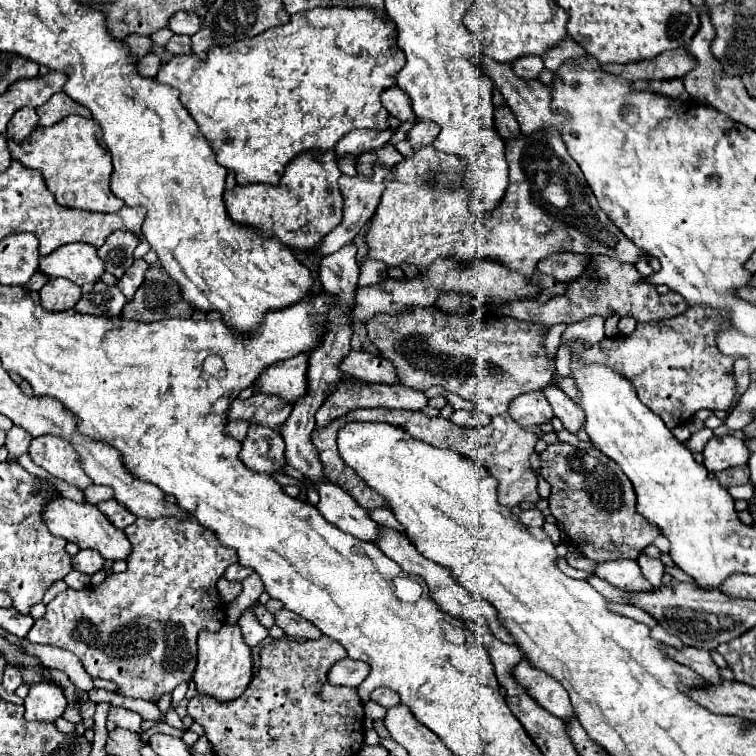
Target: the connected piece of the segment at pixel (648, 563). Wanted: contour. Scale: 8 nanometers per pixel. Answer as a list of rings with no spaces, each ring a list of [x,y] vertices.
[[[640,556],[638,560],[638,566],[644,574],[644,578],[652,584],[652,586],[660,586],[662,582],[662,574],[664,574],[664,564],[660,560],[654,560],[654,558],[648,558],[648,556]]]

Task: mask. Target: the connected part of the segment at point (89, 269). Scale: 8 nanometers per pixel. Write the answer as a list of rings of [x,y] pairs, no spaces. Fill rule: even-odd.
[[[64,244],[52,254],[40,258],[38,272],[48,278],[68,278],[70,282],[82,286],[96,282],[104,274],[104,266],[96,256],[96,248],[88,244]]]

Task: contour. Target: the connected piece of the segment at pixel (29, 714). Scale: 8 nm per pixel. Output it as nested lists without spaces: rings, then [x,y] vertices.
[[[34,684],[30,686],[30,692],[24,700],[24,718],[38,722],[56,722],[56,718],[62,716],[66,706],[66,698],[56,684]]]

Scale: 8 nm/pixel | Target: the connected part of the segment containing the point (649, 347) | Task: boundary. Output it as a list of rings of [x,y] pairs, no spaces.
[[[692,306],[684,314],[656,320],[638,322],[636,330],[628,336],[604,338],[602,342],[588,346],[580,354],[582,362],[598,362],[616,370],[630,380],[640,400],[656,412],[664,424],[672,430],[692,418],[698,410],[728,410],[736,396],[734,360],[720,354],[716,346],[716,334],[728,322],[728,314],[710,306]]]

